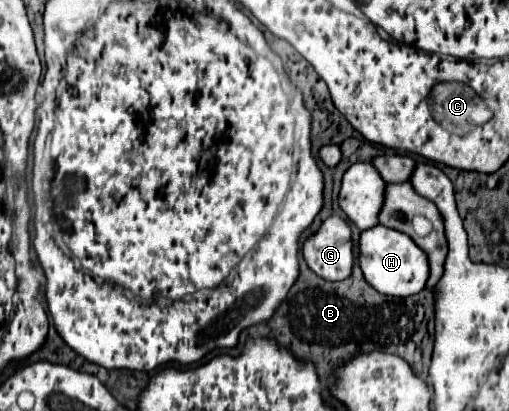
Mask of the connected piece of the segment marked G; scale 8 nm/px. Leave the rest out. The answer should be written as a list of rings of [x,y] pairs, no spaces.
[[[336,214],[326,218],[318,232],[308,236],[302,246],[308,268],[324,280],[344,280],[352,272],[350,226]]]

